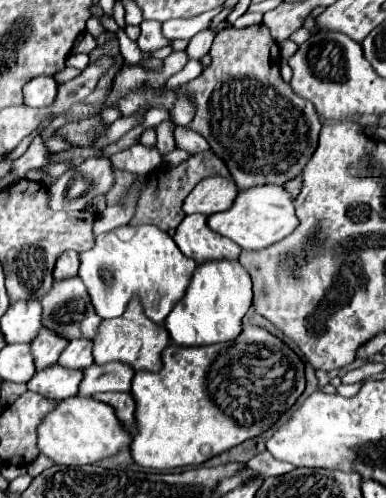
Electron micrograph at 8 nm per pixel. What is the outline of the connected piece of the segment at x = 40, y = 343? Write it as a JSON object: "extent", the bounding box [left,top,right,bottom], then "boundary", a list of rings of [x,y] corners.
{"extent":[30,329,68,371],"boundary":[[[40,329],[36,339],[30,343],[32,345],[32,355],[34,355],[34,365],[36,371],[42,371],[50,365],[54,365],[60,357],[60,353],[66,349],[68,339],[60,337],[58,333],[52,333],[52,329]]]}

